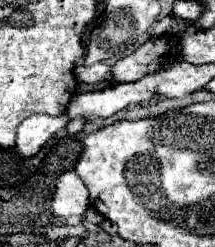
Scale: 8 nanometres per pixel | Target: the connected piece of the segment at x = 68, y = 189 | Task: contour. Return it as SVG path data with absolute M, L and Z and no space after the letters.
M74 170L64 172L58 178L56 192L52 198L52 214L64 224L78 224L90 206L88 188L76 176Z

